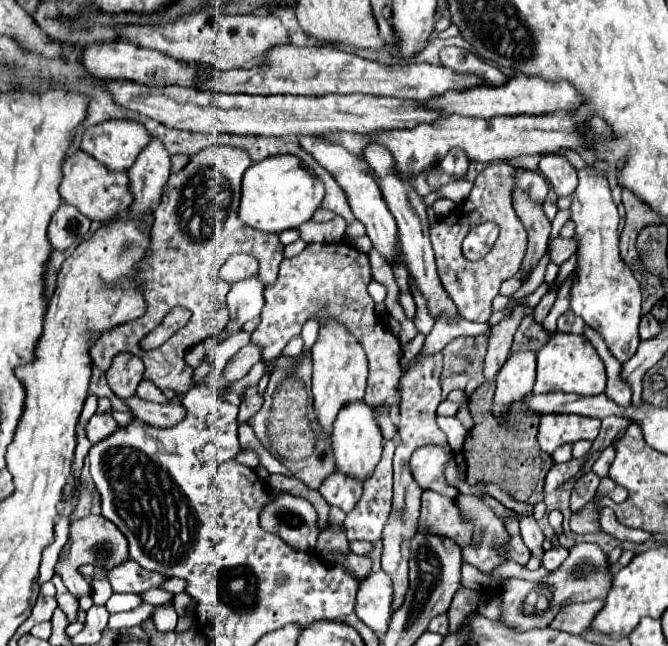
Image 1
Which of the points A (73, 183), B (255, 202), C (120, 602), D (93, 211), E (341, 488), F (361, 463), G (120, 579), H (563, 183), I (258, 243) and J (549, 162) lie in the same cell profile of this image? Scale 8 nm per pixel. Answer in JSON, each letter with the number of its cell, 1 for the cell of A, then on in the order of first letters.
{"A":1,"B":2,"C":3,"D":1,"E":4,"F":5,"G":6,"H":7,"I":8,"J":7}

